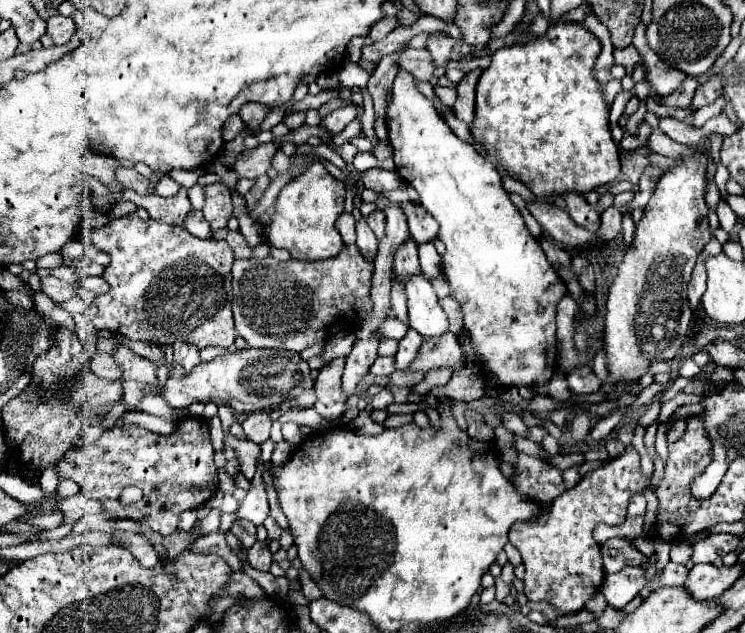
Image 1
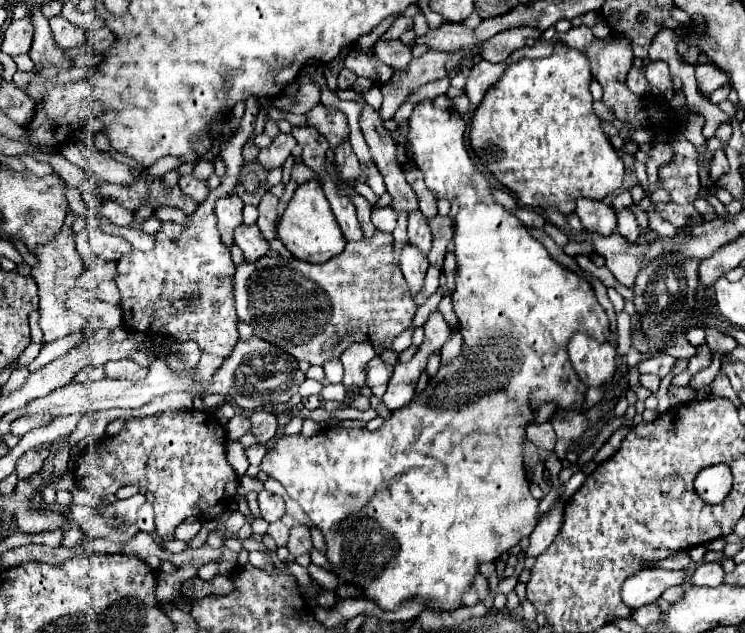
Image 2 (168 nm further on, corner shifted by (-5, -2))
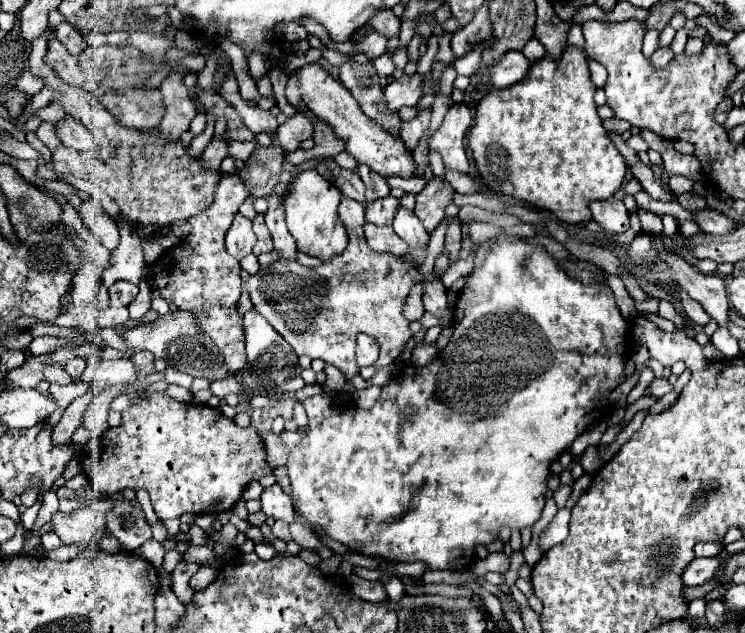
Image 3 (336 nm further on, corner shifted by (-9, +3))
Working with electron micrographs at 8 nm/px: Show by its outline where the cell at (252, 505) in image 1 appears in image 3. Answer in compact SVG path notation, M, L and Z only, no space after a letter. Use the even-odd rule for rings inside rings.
M276 483L272 487L264 489L262 511L266 517L272 517L272 519L282 519L288 523L294 521L294 505L292 505L290 497Z

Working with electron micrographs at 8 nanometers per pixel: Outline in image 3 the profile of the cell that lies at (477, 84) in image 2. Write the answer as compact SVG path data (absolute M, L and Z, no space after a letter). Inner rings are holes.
M508 51L508 55L500 59L500 63L494 63L488 69L488 79L494 89L504 89L524 79L528 69L530 69L530 61L520 51Z

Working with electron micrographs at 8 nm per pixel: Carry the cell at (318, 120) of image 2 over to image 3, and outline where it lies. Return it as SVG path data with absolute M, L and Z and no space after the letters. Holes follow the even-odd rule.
M318 63L304 65L298 73L300 79L300 93L306 107L322 121L326 121L334 135L346 143L346 153L350 153L358 163L368 165L382 177L410 177L414 171L412 153L404 147L402 139L382 131L376 123L372 123L358 107L352 93L332 75L328 75Z

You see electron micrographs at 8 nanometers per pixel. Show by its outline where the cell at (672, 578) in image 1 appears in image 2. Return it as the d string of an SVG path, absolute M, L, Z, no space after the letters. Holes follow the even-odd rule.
M706 562L696 568L690 582L694 586L720 586L724 582L724 568L718 562Z

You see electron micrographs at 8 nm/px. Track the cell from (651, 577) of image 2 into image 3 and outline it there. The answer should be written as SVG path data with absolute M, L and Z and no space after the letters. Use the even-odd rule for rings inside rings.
M702 557L702 559L694 559L686 571L682 571L682 583L686 587L696 587L696 585L704 585L706 581L710 581L716 571L718 571L720 563L716 557Z

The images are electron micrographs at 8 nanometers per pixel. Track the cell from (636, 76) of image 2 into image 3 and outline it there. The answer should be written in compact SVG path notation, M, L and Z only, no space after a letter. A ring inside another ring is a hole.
M664 47L664 49L656 49L654 51L654 55L650 57L650 63L652 63L652 67L656 67L656 69L664 69L670 61L672 61L672 51L670 51L670 47Z

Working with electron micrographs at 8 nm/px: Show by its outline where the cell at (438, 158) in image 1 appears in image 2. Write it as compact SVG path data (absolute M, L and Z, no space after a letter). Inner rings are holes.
M422 100L410 116L410 132L408 132L408 142L412 144L412 150L414 150L412 162L424 172L428 190L438 192L440 198L446 198L450 202L456 198L460 204L460 212L454 220L458 272L456 272L456 292L452 294L452 304L454 304L454 312L460 322L460 334L464 338L462 354L458 358L454 358L452 362L440 364L438 374L428 380L428 386L420 394L414 394L414 398L406 406L402 406L400 410L394 410L390 414L390 418L384 420L384 424L378 430L374 430L374 432L370 432L366 428L346 430L342 426L336 426L336 428L320 430L318 434L314 434L310 438L304 438L302 434L282 436L278 440L278 444L266 454L266 458L260 464L262 472L266 472L274 480L278 480L286 488L288 496L292 500L296 500L302 506L302 510L310 516L310 520L316 524L316 528L322 530L322 534L326 538L326 548L328 548L326 556L334 566L334 574L346 584L360 586L364 590L364 596L374 600L382 610L398 610L404 600L416 598L416 596L428 598L436 608L456 610L458 606L462 606L462 600L460 600L462 592L472 586L472 580L478 572L478 564L484 560L498 560L504 552L508 552L512 546L516 546L522 538L532 534L532 530L538 522L538 500L532 498L532 494L530 494L530 482L526 478L526 468L524 468L524 460L522 460L522 444L526 440L526 426L534 422L534 414L546 402L552 402L558 410L564 410L564 412L582 408L588 386L578 378L576 370L570 364L568 342L576 332L582 332L598 342L606 342L610 336L608 316L606 316L604 308L598 304L592 286L584 278L574 274L572 270L558 264L548 254L548 250L534 236L530 236L528 228L514 214L510 214L504 206L494 202L490 182L476 170L476 166L472 164L472 160L468 156L468 150L464 144L464 130L466 130L466 122L462 120L460 114L456 114L454 110L448 110L448 112L436 110L430 100Z

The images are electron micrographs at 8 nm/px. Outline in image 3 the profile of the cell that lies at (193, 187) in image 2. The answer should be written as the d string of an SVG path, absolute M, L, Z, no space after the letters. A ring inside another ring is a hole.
M220 137L220 139L212 139L210 145L206 147L206 151L202 153L200 157L200 163L204 169L210 169L210 171L218 171L220 167L220 161L228 155L228 137Z

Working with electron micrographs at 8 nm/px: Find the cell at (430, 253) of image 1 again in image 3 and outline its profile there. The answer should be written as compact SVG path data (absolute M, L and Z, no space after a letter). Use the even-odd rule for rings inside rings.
M414 285L414 289L410 289L410 295L408 295L406 305L404 305L404 317L406 319L416 321L416 319L420 319L424 315L422 293L424 293L424 287L422 285Z

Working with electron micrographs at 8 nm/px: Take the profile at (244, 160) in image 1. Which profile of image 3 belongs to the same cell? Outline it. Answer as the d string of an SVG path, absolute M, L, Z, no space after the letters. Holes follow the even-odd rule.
M296 111L296 115L290 117L276 131L276 143L282 147L284 153L300 149L300 143L310 137L312 137L312 121L304 117L300 111Z

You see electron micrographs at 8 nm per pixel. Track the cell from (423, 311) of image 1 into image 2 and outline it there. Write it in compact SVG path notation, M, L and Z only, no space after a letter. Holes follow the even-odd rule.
M406 242L400 252L400 268L402 268L402 274L408 282L408 286L410 286L412 296L416 296L416 292L420 292L428 266L430 264L428 264L426 254L420 252L416 246L412 246L410 242Z

